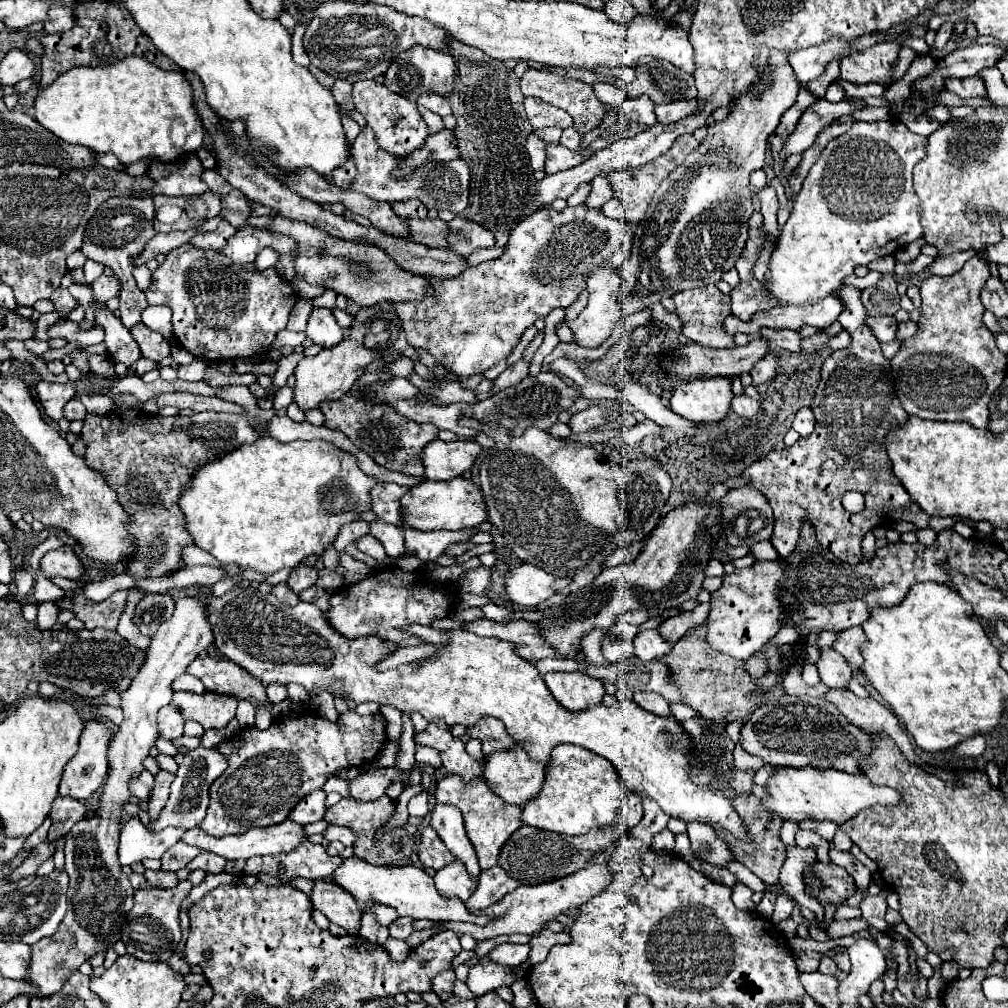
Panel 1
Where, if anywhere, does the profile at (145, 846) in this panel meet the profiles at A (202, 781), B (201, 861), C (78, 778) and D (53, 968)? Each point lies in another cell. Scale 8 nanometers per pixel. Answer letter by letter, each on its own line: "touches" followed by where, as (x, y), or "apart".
A: touches (165, 827)
B: apart
C: apart
D: touches (118, 845)

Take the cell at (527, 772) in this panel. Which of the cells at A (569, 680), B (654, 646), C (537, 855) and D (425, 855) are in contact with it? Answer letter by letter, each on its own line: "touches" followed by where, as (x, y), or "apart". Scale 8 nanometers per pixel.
A: apart
B: apart
C: apart
D: apart

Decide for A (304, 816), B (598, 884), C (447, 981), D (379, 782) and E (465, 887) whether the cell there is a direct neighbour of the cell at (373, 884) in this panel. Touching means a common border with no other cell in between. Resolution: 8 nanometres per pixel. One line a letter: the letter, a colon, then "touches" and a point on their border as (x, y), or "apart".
A: apart
B: touches (471, 921)
C: apart
D: apart
E: touches (444, 894)

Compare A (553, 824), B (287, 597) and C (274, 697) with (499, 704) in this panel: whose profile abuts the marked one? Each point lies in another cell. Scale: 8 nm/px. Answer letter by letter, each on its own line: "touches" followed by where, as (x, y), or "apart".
A: touches (595, 754)
B: touches (283, 602)
C: touches (276, 683)

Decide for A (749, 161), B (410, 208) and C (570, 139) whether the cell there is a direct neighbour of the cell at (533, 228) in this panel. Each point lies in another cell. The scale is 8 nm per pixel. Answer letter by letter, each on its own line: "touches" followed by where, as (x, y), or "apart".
A: touches (630, 250)
B: apart
C: apart

